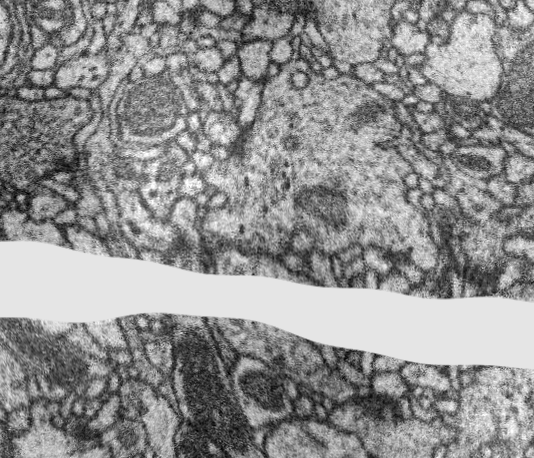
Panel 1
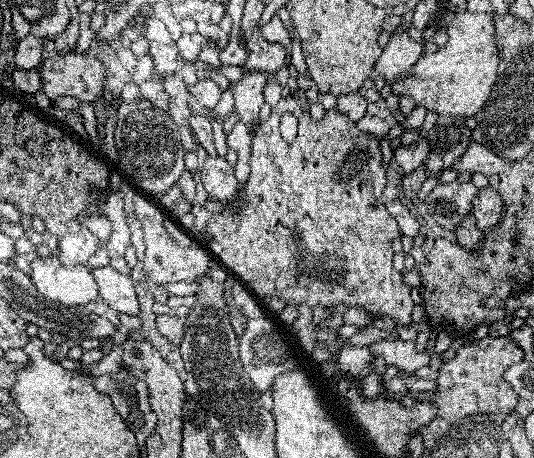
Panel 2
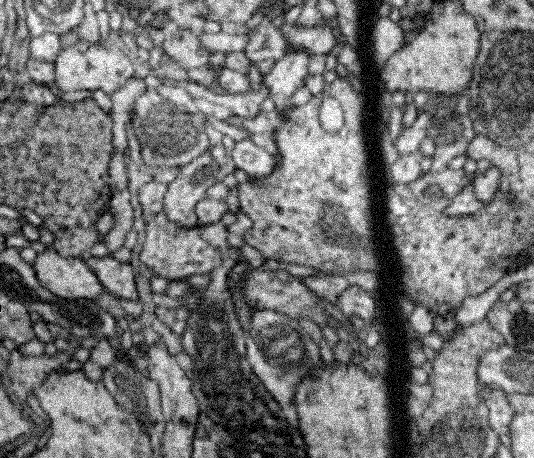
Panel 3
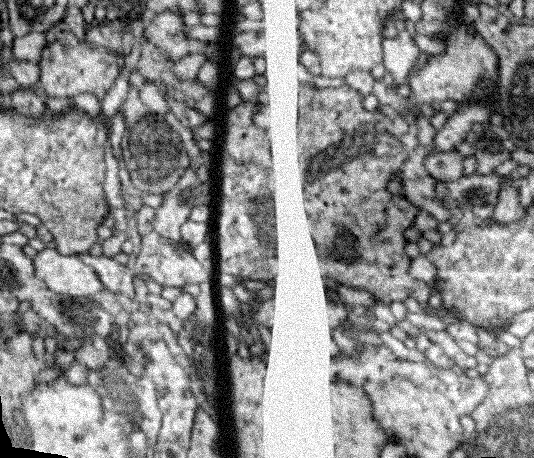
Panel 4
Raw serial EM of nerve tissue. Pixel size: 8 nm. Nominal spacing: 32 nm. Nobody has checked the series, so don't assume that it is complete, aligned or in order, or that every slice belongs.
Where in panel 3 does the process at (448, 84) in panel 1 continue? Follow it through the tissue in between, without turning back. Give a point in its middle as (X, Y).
(440, 58)

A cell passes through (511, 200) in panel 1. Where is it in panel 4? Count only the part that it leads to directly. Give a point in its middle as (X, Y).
(507, 212)

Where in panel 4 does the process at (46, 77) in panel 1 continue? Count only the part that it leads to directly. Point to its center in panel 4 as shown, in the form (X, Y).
(27, 75)

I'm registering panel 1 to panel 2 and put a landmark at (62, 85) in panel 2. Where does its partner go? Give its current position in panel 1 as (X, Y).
(73, 78)

